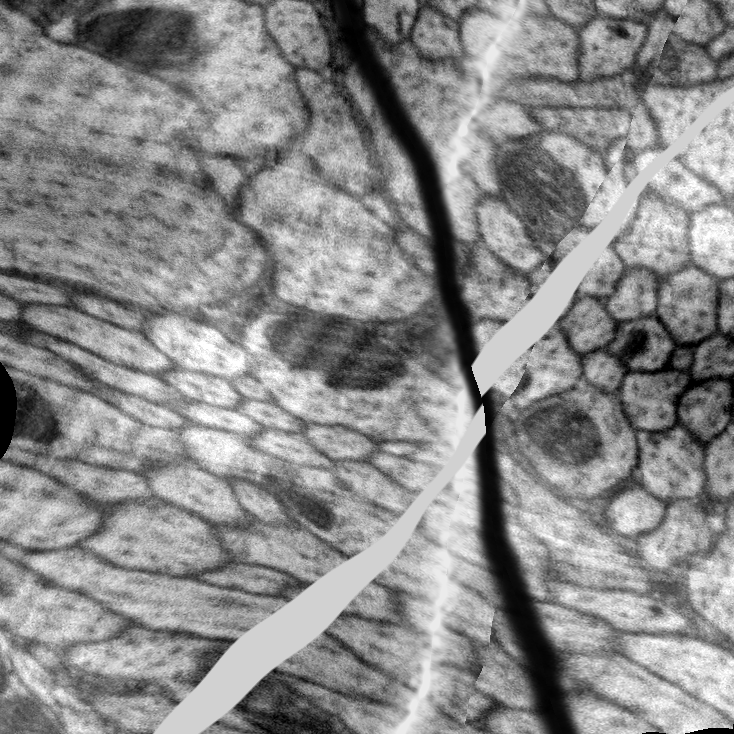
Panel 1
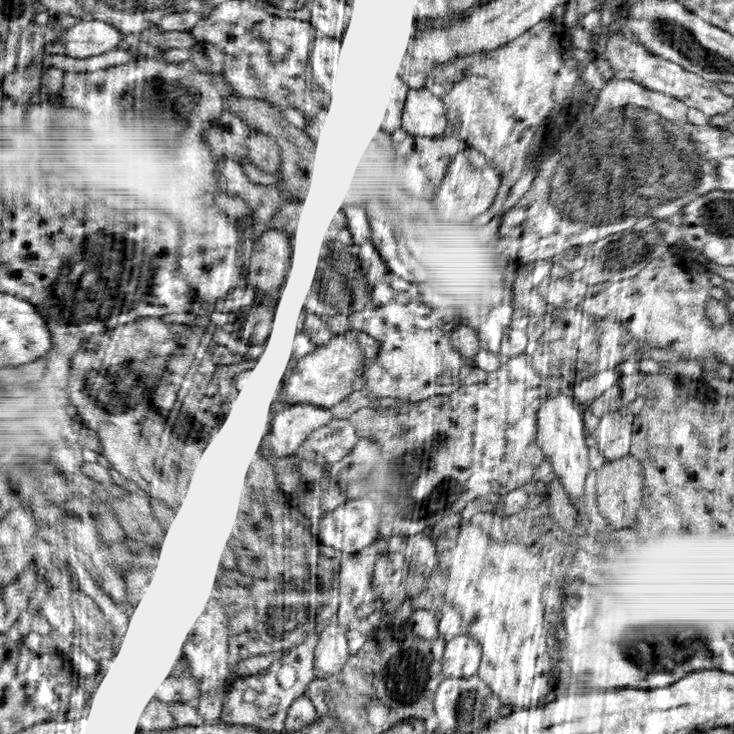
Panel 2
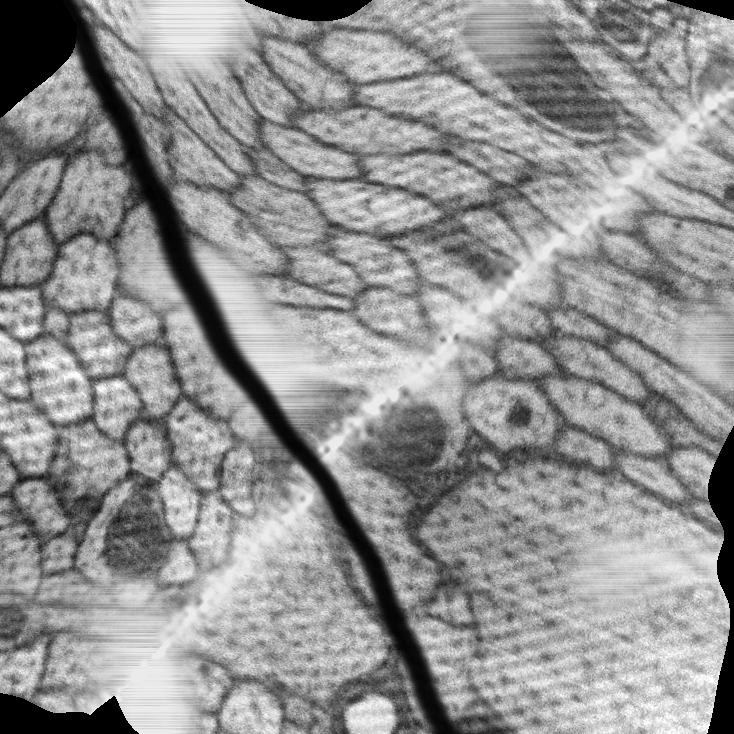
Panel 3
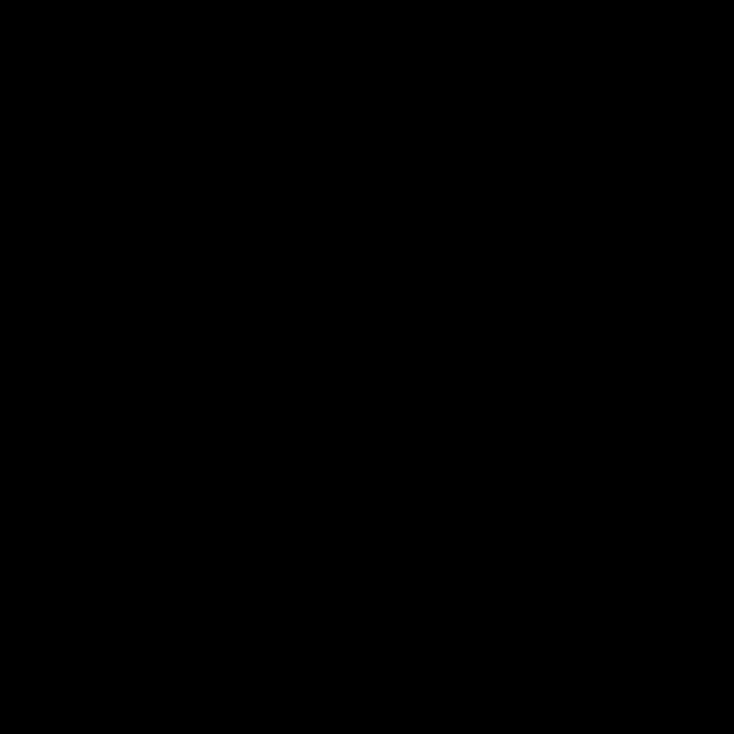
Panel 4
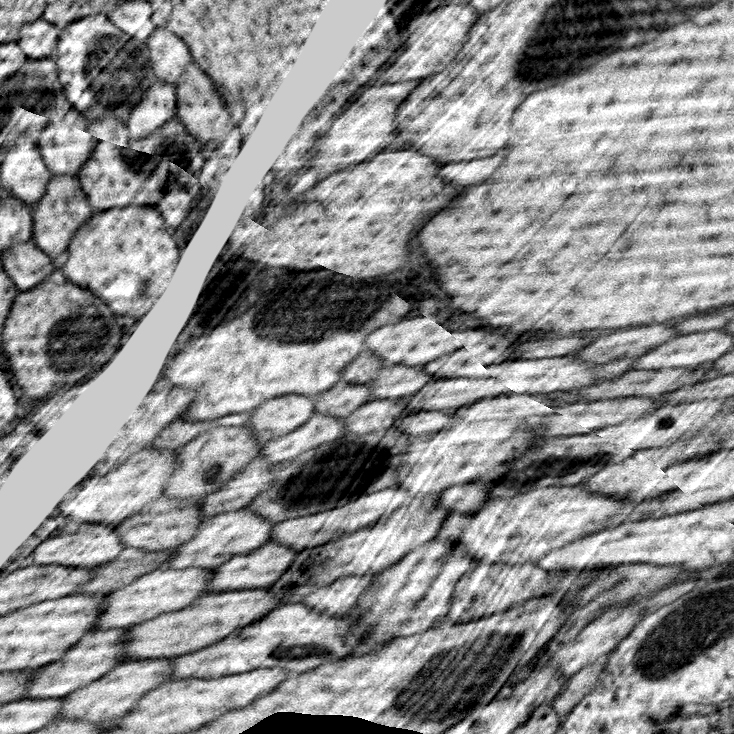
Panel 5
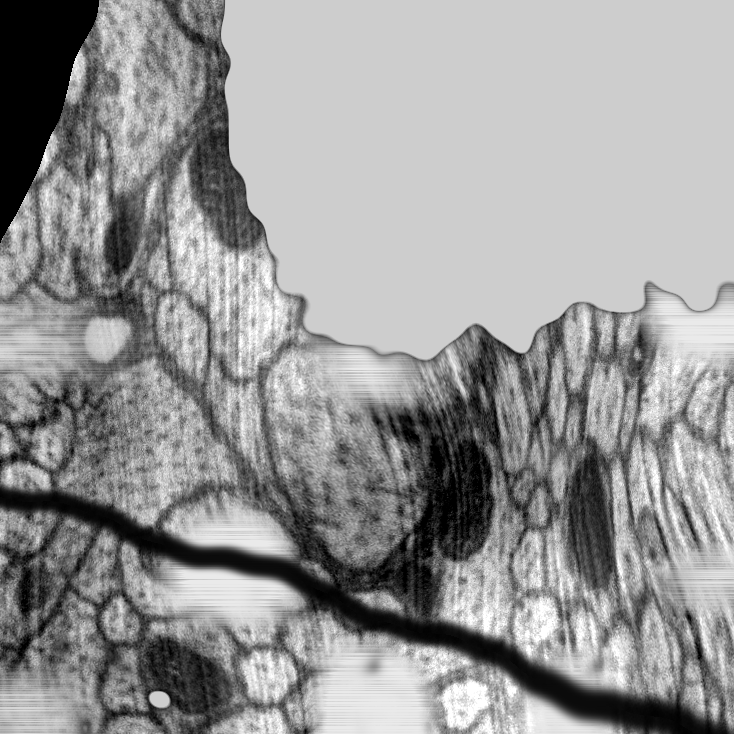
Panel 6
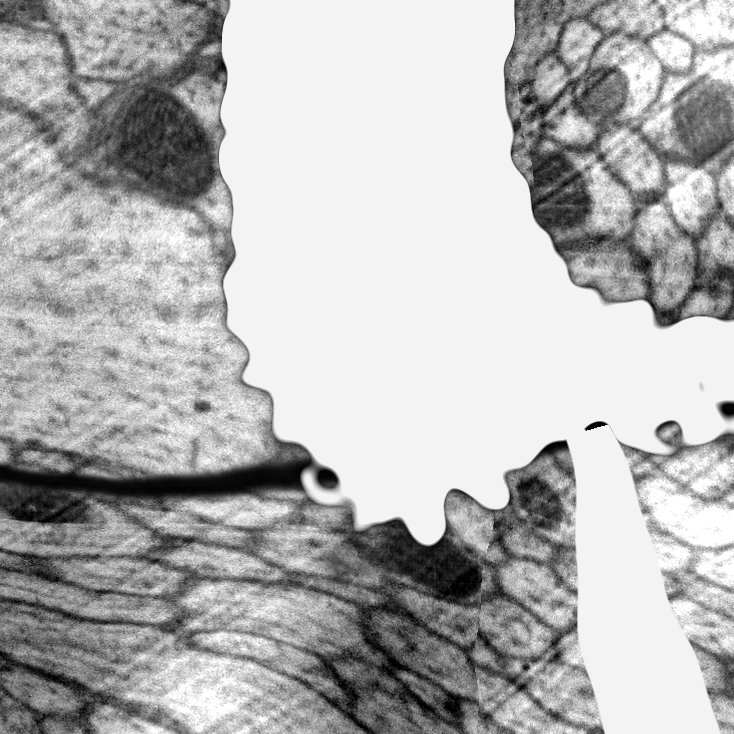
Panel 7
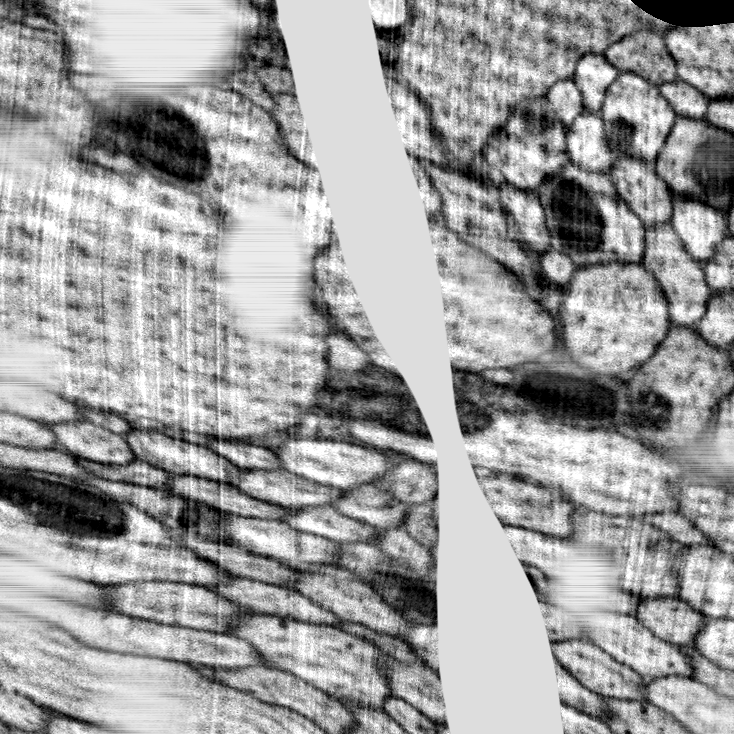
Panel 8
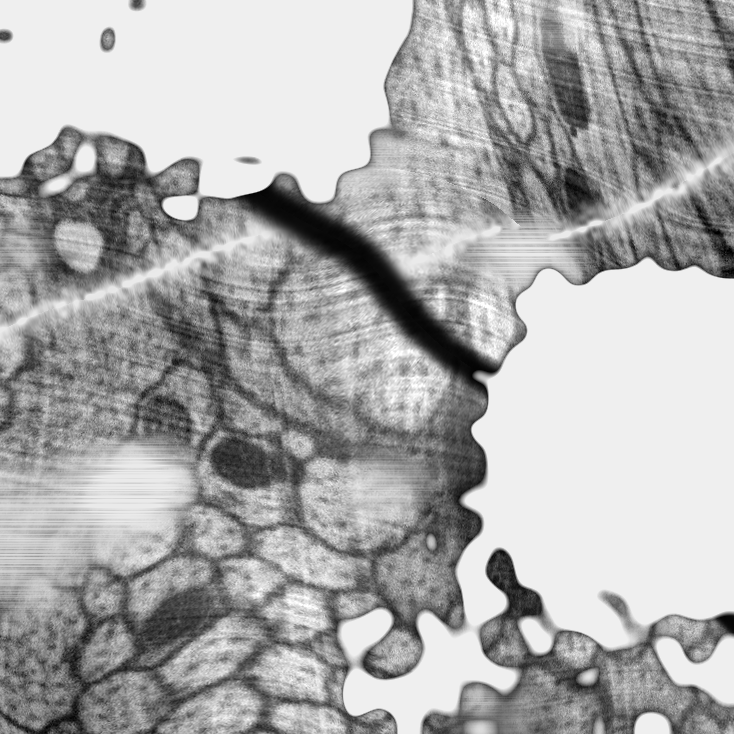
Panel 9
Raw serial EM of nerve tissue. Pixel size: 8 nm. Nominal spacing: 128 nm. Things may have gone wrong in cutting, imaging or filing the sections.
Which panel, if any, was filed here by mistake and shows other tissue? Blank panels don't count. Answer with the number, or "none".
2

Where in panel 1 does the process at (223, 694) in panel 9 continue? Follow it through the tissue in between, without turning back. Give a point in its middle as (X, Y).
(723, 246)

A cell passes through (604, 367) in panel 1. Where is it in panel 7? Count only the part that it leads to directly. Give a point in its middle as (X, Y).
(707, 307)

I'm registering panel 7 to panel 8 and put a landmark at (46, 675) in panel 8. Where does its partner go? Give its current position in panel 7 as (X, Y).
(52, 648)

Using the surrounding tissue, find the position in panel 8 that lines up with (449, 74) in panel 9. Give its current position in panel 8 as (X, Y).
(83, 373)

